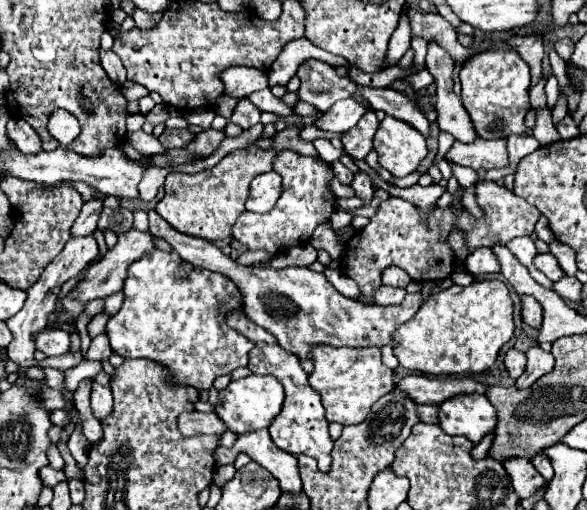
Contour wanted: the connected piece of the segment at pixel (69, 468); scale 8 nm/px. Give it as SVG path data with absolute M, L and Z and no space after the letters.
M64 437L64 445L58 445L58 449L60 449L60 455L62 455L62 459L64 459L64 473L66 473L66 477L68 479L78 479L80 477L80 469L78 469L78 465L76 465L76 461L74 461L74 457L70 455L70 451L68 451L68 447L66 447L66 443L68 443L68 437Z

